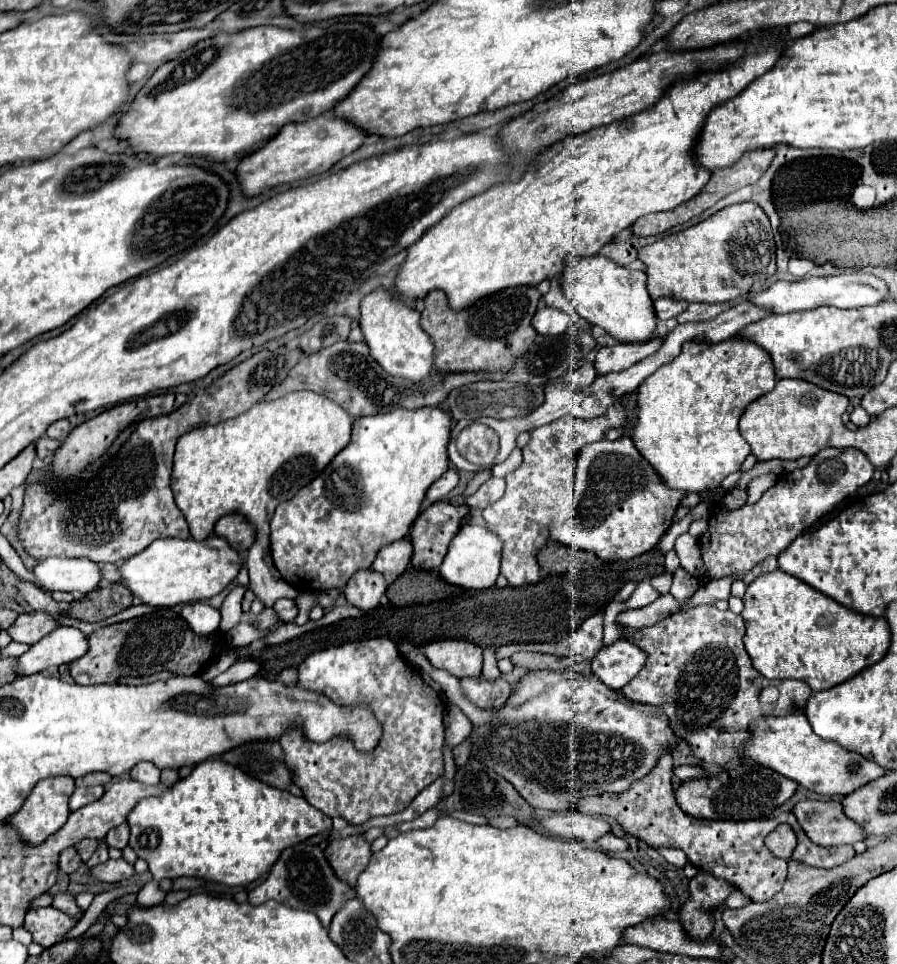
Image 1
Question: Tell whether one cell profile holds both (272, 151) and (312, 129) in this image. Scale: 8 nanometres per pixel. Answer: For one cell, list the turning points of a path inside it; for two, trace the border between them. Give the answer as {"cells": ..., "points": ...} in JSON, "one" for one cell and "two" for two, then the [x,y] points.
{"cells":"one","points":[[273,147]]}

